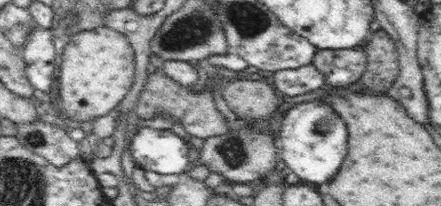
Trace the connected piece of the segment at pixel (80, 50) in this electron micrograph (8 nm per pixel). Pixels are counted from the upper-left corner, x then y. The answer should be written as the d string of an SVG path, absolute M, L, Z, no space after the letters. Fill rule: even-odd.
M99 25L73 34L65 45L59 66L57 105L69 118L90 121L117 108L135 79L134 50L120 31Z

